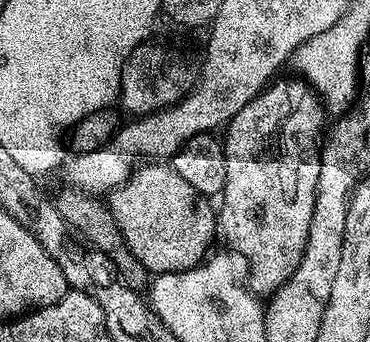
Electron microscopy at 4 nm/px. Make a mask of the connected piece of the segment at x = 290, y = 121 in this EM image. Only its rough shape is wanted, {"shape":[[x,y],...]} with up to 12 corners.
{"shape":[[265,86],[222,134],[218,234],[275,294],[308,243],[326,107]]}

